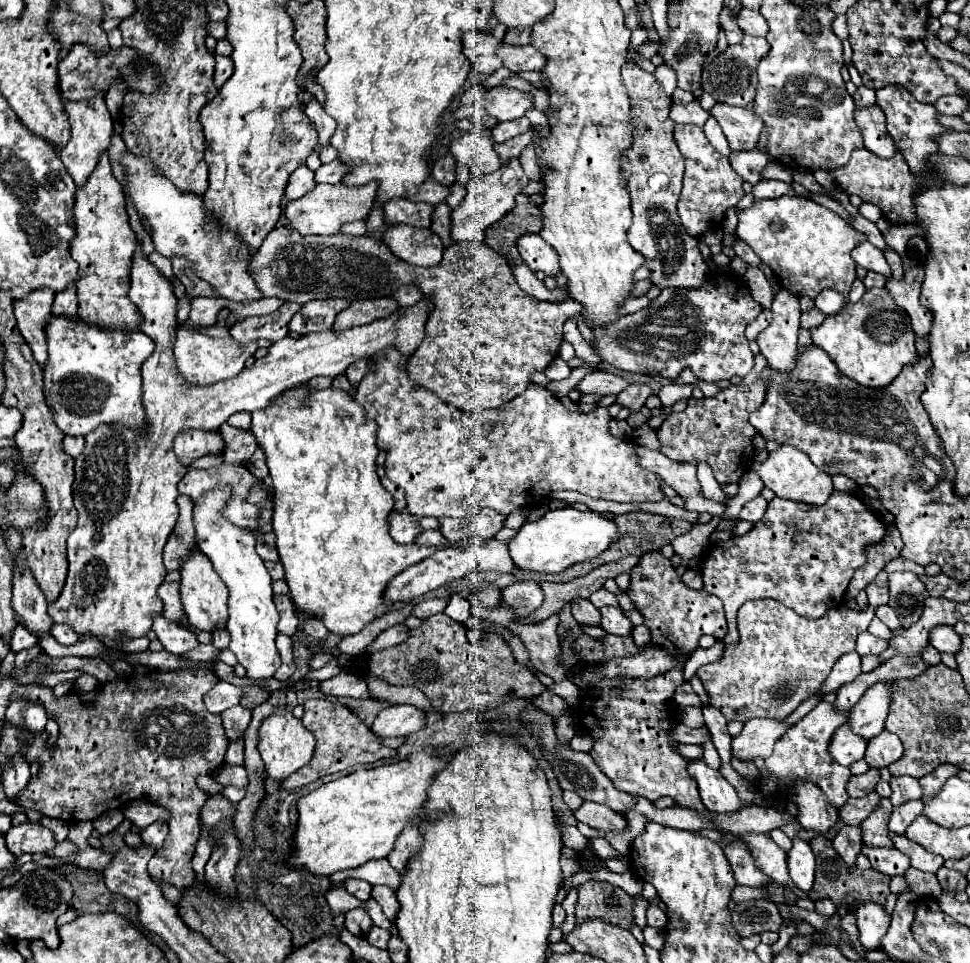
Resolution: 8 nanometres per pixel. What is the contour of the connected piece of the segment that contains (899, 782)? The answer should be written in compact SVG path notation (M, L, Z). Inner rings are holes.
M899 776L899 778L891 778L889 780L891 784L891 804L893 806L899 806L907 800L915 800L915 798L921 798L921 786L915 778L909 778L909 776Z

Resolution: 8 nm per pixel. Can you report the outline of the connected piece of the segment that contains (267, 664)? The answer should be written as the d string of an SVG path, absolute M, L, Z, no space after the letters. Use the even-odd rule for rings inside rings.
M219 486L209 494L201 496L195 502L193 518L197 528L199 550L213 562L217 574L229 588L229 622L227 630L231 634L229 650L237 656L239 664L247 670L247 678L253 682L263 682L275 676L275 670L281 666L279 652L275 648L279 612L273 604L271 576L263 564L263 558L255 552L255 534L233 526L221 516L221 510L229 498L229 488Z

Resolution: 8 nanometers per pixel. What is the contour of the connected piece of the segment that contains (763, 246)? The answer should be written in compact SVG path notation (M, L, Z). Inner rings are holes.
M781 196L775 200L755 200L751 208L739 210L737 216L739 216L739 224L737 224L739 240L743 240L745 244L749 244L753 248L753 252L763 260L763 264L767 264L775 272L775 276L779 278L779 284L783 288L787 288L795 296L809 296L811 300L815 300L815 296L825 288L833 288L833 290L841 292L843 296L849 294L851 284L857 278L851 250L857 244L865 242L867 238L865 238L865 234L851 228L833 210L829 210L809 198Z

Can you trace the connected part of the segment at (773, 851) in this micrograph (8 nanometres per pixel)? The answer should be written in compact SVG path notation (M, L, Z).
M745 834L743 836L749 842L751 854L757 862L757 866L761 866L761 870L765 870L765 874L769 874L777 884L781 886L789 886L795 890L795 894L799 898L808 898L808 894L797 890L787 874L787 854L767 836L767 834Z

